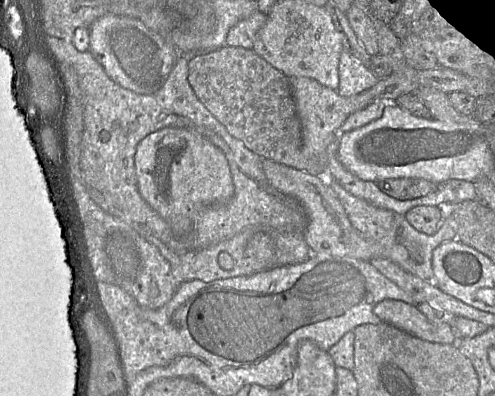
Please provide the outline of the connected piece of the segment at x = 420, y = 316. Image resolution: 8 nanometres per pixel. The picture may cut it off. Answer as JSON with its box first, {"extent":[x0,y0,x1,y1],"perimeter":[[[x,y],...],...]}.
{"extent":[374,299,458,344],"perimeter":[[[386,299],[379,302],[374,313],[383,321],[420,339],[443,344],[458,343],[450,321],[434,322],[424,315],[418,305]]]}

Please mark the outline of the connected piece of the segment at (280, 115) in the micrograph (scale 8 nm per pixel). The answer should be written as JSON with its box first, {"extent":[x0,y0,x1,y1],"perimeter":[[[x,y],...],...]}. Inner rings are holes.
{"extent":[189,46,328,176],"perimeter":[[[224,46],[209,53],[193,54],[189,81],[199,100],[229,133],[262,159],[270,159],[318,176],[328,175],[327,167],[321,165],[316,158],[308,157],[303,149],[301,123],[292,94],[291,79],[253,48]]]}

